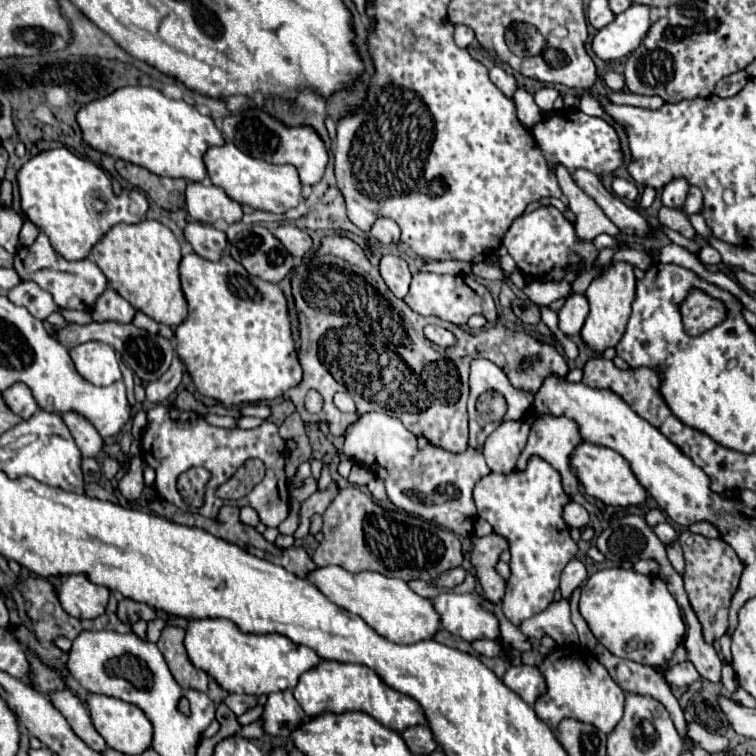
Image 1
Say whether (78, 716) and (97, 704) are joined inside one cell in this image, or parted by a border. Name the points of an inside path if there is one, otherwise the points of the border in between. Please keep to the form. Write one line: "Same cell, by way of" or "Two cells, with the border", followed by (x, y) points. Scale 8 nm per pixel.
Two cells, with the border (83, 697), (83, 702), (89, 710), (93, 727), (103, 737), (108, 748)

